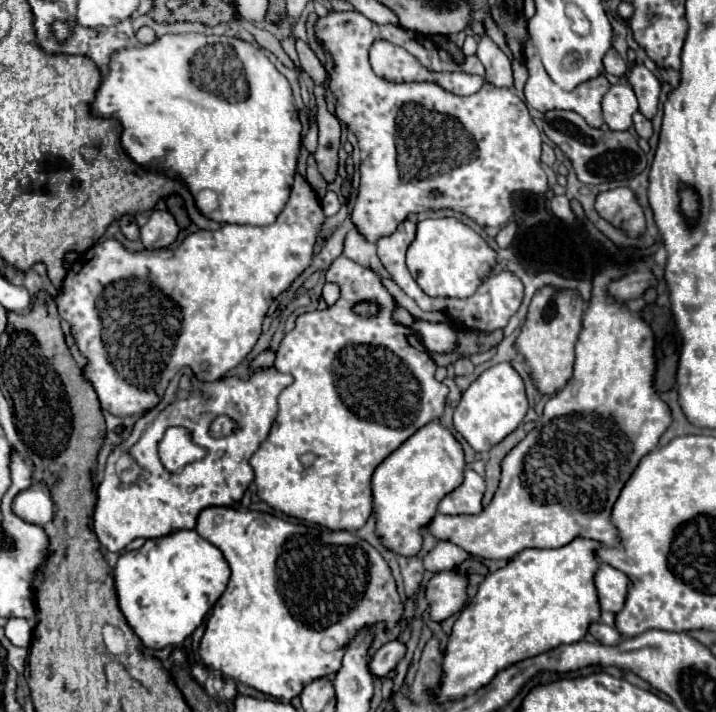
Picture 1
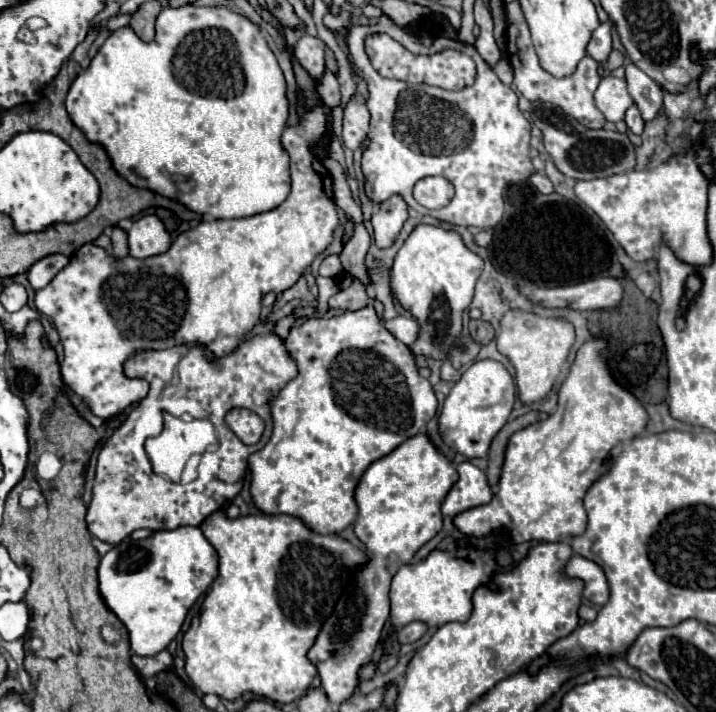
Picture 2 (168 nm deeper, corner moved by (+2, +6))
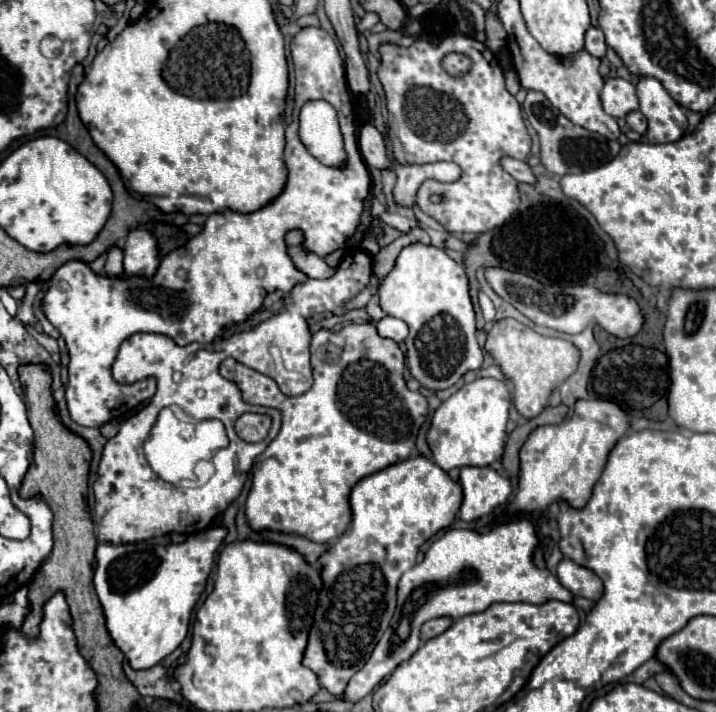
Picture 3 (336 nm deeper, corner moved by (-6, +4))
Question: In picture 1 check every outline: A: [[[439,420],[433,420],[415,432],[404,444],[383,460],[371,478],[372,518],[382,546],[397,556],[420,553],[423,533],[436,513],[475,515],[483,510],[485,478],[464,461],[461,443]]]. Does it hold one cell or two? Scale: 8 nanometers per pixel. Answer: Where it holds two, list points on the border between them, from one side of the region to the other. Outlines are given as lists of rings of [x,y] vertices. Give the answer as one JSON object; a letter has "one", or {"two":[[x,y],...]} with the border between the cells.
{"A":{"two":[[468,467],[463,472],[461,482],[437,504],[437,512]]}}

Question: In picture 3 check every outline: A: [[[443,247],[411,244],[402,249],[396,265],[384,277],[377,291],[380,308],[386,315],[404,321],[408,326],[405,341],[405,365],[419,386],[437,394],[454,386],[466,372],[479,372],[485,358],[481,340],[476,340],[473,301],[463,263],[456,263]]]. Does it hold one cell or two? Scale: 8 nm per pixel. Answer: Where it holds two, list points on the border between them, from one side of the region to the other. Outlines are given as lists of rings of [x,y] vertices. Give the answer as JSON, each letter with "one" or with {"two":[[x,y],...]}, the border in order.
{"A":"one"}

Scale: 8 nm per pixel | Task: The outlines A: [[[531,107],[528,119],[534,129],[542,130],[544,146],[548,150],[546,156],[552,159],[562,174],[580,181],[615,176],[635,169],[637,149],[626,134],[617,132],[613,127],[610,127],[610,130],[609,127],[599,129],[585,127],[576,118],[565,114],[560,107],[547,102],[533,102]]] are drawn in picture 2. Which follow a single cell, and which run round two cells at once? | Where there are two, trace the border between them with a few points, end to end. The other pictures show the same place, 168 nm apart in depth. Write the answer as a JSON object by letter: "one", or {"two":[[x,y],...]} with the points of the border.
{"A":"one"}

